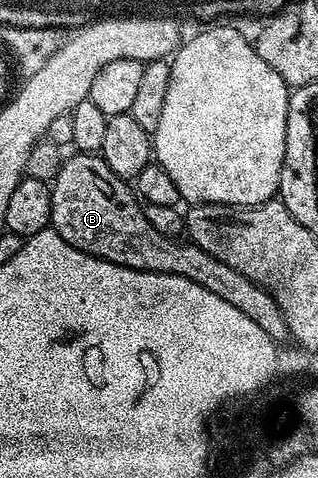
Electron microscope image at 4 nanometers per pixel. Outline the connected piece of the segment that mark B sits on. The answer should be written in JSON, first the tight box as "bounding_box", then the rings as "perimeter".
{"bounding_box":[49,151,288,343],"perimeter":[[[78,151],[72,154],[72,157],[70,154],[64,160],[63,166],[57,171],[55,180],[49,185],[51,191],[50,228],[54,229],[57,235],[61,235],[65,243],[77,247],[77,251],[88,253],[97,259],[105,259],[109,263],[126,269],[136,269],[146,273],[172,273],[178,277],[187,277],[193,283],[205,287],[205,291],[213,291],[213,295],[221,295],[225,303],[233,303],[237,311],[249,315],[249,319],[253,319],[253,323],[257,323],[257,327],[261,327],[261,331],[265,331],[265,335],[269,335],[276,343],[288,340],[287,323],[270,289],[263,288],[256,281],[250,281],[245,275],[241,275],[241,271],[221,263],[221,259],[217,259],[212,253],[206,253],[199,245],[191,244],[190,240],[183,239],[183,242],[175,241],[179,239],[168,240],[165,234],[157,231],[157,227],[153,227],[153,223],[149,223],[147,210],[141,204],[134,188],[122,177],[113,175],[113,171],[109,171],[109,167],[103,162],[102,156]]]}

